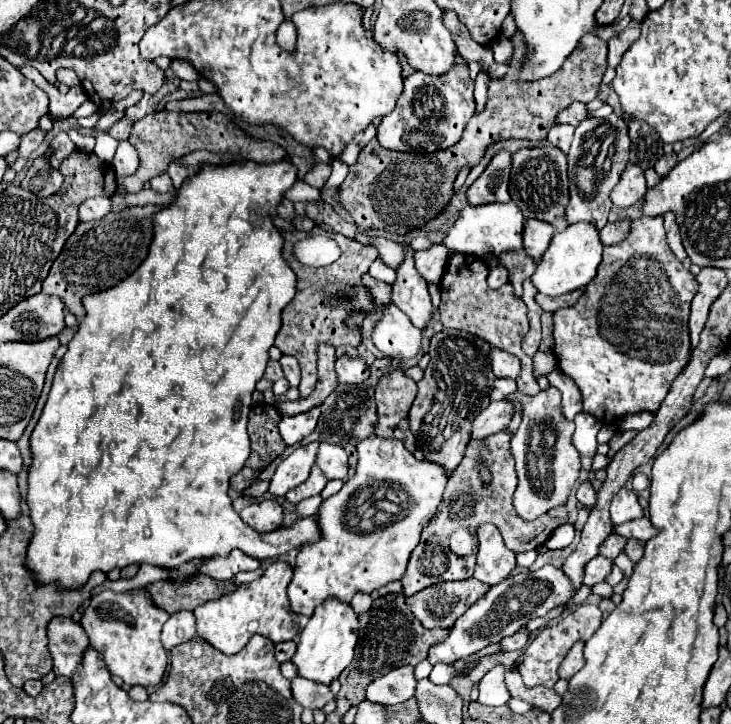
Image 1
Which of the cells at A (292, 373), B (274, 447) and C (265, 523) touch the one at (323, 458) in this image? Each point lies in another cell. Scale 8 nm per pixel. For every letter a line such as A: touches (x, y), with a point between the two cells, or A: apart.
A: apart
B: apart
C: apart

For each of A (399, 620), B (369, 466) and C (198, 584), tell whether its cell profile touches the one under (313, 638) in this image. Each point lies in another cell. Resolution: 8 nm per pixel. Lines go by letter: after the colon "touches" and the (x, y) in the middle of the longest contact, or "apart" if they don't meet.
A: touches (354, 648)
B: touches (329, 600)
C: apart

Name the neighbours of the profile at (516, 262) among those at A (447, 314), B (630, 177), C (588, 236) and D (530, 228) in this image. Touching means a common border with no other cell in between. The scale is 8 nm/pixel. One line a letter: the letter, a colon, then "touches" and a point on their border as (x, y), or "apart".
A: touches (513, 287)
B: apart
C: touches (534, 270)
D: touches (528, 254)

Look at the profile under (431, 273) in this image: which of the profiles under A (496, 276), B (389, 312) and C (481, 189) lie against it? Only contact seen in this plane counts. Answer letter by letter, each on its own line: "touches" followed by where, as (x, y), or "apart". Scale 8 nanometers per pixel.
A: apart
B: apart
C: apart

